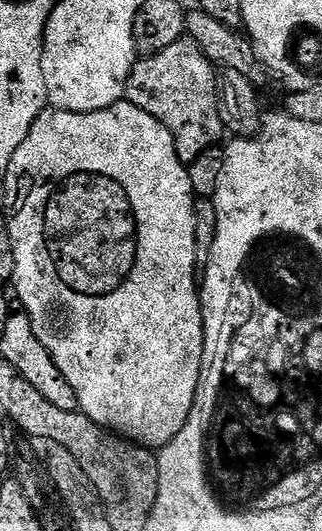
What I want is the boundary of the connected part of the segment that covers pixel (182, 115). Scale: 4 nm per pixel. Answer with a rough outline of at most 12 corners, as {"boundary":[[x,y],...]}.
{"boundary":[[189,37],[139,58],[125,102],[189,165],[224,135],[219,72]]}

